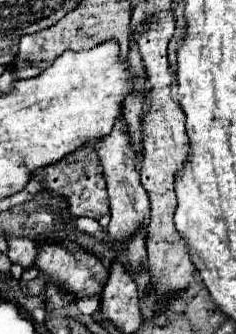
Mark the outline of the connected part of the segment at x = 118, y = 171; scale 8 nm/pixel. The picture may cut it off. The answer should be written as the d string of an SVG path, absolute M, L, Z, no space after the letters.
M123 119L117 121L117 125L113 127L113 133L99 139L97 141L97 155L101 159L103 165L103 173L105 173L105 181L107 181L107 191L109 191L109 203L111 203L111 223L107 227L107 233L115 239L121 239L125 235L135 233L141 223L145 223L147 215L149 215L149 197L139 181L139 157L133 151L133 147L129 145L129 135L123 133Z

